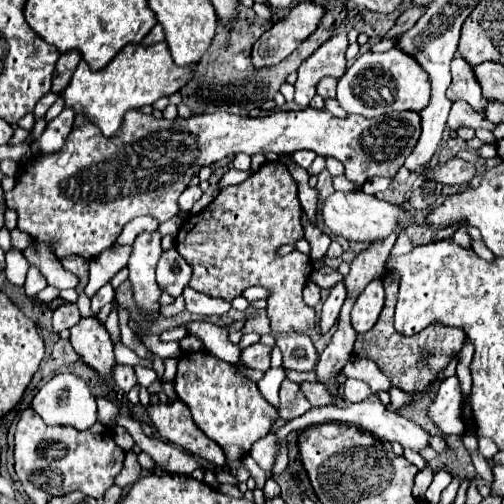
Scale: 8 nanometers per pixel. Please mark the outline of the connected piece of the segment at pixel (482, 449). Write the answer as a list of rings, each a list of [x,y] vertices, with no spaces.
[[[479,437],[478,440],[478,450],[484,458],[491,458],[499,451],[496,444],[490,438]]]

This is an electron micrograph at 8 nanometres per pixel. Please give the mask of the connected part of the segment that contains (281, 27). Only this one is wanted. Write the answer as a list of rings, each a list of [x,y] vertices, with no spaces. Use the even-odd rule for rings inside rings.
[[[312,2],[294,6],[284,20],[272,24],[272,28],[256,40],[250,56],[254,68],[274,66],[288,54],[292,54],[300,46],[300,42],[316,30],[322,14],[324,8]]]

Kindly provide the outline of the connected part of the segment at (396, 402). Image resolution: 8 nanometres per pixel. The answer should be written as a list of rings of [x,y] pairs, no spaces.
[[[390,388],[388,390],[388,394],[390,394],[390,402],[392,402],[392,406],[394,408],[400,408],[400,406],[404,406],[404,404],[408,404],[410,402],[410,396],[406,394],[406,392],[402,392],[402,390],[398,390],[398,388]]]

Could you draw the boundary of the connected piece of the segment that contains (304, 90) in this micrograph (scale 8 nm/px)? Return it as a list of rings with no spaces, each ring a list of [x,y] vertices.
[[[340,32],[338,36],[332,36],[320,48],[308,56],[300,68],[298,68],[298,80],[296,80],[296,104],[300,108],[306,108],[310,100],[316,94],[316,84],[324,76],[340,78],[346,72],[346,48],[348,48],[348,36],[346,32]]]

